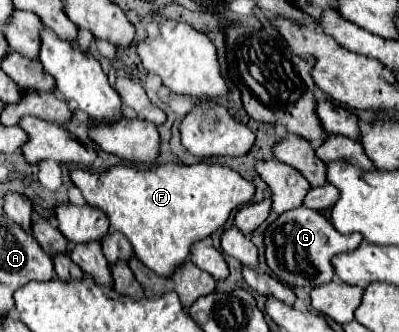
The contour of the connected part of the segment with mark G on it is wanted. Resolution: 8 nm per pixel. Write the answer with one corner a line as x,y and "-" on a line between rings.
299,207
279,215
279,219
265,231
265,259
277,279
287,283
289,287
319,287
335,277
335,269
331,263
333,257
355,251
361,241
361,233
341,235
333,227
333,223
319,211

